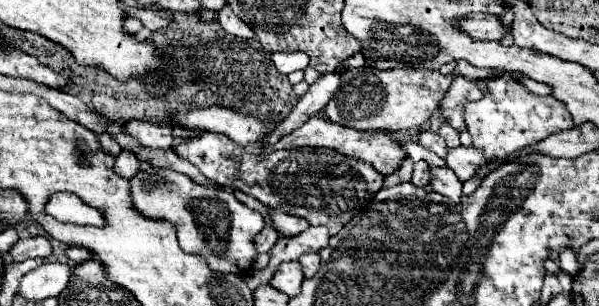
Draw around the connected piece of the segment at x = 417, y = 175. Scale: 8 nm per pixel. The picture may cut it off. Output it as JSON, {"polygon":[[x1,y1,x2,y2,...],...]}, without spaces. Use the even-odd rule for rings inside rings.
{"polygon":[[417,161,417,163,415,163,415,169,413,169,411,183,417,185,417,187,425,187,425,185,429,183,429,179,431,179,429,169,431,169,431,165,429,165,427,161]]}

